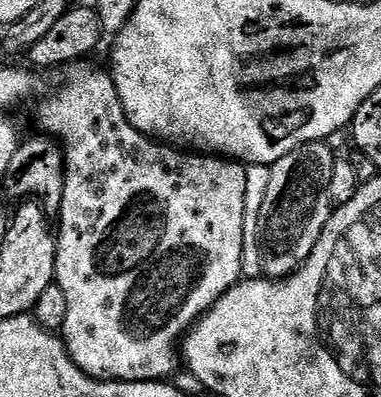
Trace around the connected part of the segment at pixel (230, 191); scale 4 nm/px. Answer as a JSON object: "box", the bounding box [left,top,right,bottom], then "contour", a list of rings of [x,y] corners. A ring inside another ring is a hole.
{"box":[36,63,247,381],"contour":[[[84,63],[69,68],[67,73],[68,78],[53,93],[46,94],[36,109],[36,125],[40,128],[37,130],[58,139],[64,155],[64,204],[58,214],[60,229],[58,225],[55,279],[55,284],[62,287],[62,295],[66,295],[66,323],[62,330],[64,348],[73,365],[91,377],[99,377],[101,381],[162,381],[171,378],[176,361],[178,365],[178,353],[172,350],[172,344],[176,340],[177,344],[189,326],[199,321],[227,289],[241,280],[240,272],[244,269],[244,200],[247,193],[245,166],[216,155],[193,155],[139,133],[128,121],[111,72],[91,69],[88,63]]]}

